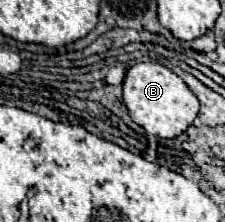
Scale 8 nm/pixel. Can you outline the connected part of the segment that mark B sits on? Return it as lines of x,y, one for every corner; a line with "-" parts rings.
159,62
135,64
127,70
123,80
123,104
135,124
143,126
147,134
161,138
177,138
193,124
199,114
199,102
195,94
185,86
185,82

